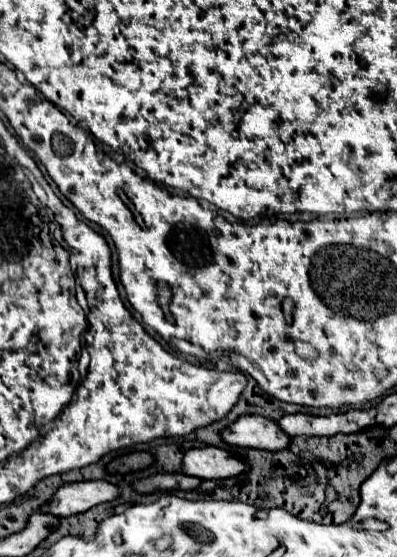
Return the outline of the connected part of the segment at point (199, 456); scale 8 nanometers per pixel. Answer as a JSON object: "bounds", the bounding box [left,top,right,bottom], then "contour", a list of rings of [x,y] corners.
{"bounds":[181,447,247,479],"contour":[[[219,447],[189,449],[181,461],[181,473],[199,479],[225,479],[243,473],[247,465]]]}

